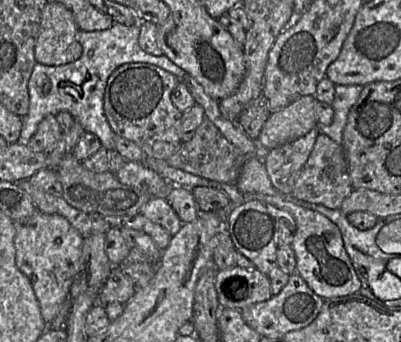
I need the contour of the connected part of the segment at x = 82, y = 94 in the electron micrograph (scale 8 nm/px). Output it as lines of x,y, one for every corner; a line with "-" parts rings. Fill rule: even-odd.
118,23
105,30
79,30
75,35
83,49
79,59
60,66
48,66
36,62
28,83
29,109
22,117
19,142
26,144
35,134
39,123
47,116
56,116
61,111
67,111
85,132
93,133
100,139
102,147
113,150
116,137
119,136
111,129
103,108
104,91
112,72
124,64
147,63
172,73
180,80
186,74
166,56
154,56
143,51
138,43
139,32
138,24
127,26

